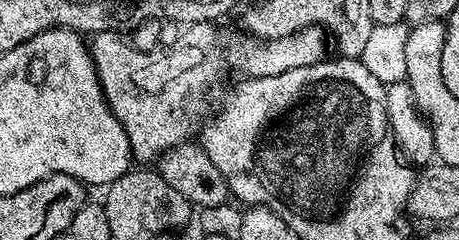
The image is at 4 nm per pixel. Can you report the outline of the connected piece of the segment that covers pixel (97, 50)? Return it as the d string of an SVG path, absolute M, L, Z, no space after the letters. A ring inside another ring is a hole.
M192 22L171 46L163 50L137 50L130 42L125 42L123 35L116 30L102 30L93 35L89 43L90 55L106 97L106 103L112 108L116 120L128 132L130 152L133 161L138 164L154 164L167 150L191 141L199 133L198 105L202 97L210 90L210 85L222 74L224 50L218 47L218 34L215 23ZM118 57L122 57L122 66L110 66Z

